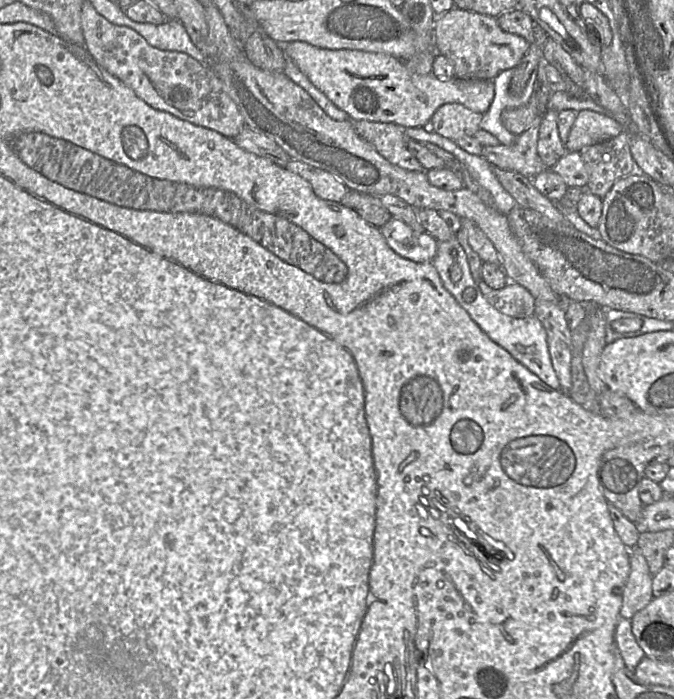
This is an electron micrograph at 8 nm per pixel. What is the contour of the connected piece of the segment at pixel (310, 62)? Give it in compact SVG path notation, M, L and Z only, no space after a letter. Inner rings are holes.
M300 41L283 44L282 49L311 83L346 112L353 122L365 120L393 123L405 128L428 127L436 110L444 104L459 103L484 114L494 97L492 80L456 77L441 80L433 73L419 75L411 72L404 61L384 53L330 50Z

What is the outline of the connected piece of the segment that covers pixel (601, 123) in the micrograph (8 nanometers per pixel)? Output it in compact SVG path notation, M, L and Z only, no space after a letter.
M581 110L570 130L565 148L570 152L580 152L586 146L616 137L623 131L624 126L613 117Z

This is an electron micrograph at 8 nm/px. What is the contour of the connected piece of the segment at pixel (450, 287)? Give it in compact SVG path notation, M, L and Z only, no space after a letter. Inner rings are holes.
M455 235L448 241L437 242L437 251L431 263L437 271L443 287L491 340L506 349L544 383L555 390L560 389L559 379L552 366L547 333L542 322L535 314L524 318L511 317L490 304L473 280L466 254Z

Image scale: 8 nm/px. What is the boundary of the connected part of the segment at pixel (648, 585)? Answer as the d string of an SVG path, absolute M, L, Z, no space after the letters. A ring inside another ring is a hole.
M638 548L630 549L630 573L622 593L620 617L631 619L653 599L652 577Z

